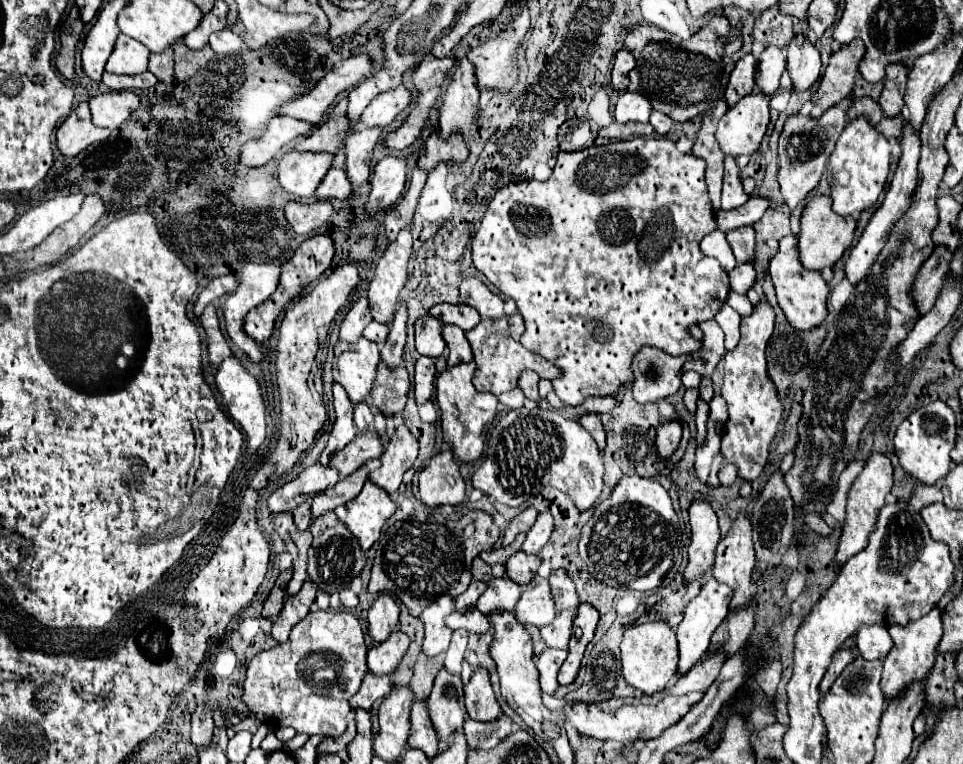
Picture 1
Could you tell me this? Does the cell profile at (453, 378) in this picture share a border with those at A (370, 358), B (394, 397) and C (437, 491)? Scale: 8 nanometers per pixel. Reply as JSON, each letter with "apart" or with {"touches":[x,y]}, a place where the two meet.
{"A":"apart","B":"apart","C":{"touches":[452,453]}}

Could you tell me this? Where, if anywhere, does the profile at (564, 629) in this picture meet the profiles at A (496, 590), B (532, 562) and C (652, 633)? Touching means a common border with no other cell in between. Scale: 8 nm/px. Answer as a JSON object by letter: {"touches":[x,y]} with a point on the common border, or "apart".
{"A":"apart","B":"apart","C":"apart"}

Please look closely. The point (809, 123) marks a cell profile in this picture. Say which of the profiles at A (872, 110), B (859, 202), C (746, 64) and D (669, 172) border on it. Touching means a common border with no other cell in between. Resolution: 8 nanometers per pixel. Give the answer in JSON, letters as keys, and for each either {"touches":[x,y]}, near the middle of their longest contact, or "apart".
{"A":{"touches":[848,109]},"B":{"touches":[834,146]},"C":"apart","D":"apart"}

